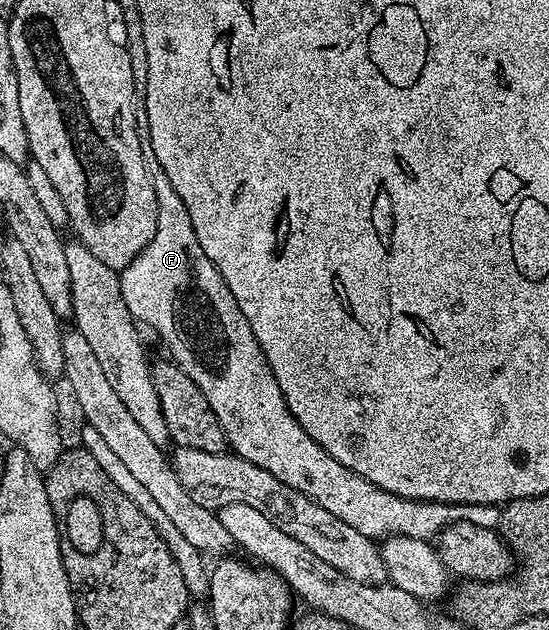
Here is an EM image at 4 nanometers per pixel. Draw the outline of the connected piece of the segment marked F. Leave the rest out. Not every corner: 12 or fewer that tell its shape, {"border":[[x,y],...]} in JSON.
{"border":[[163,170],[120,272],[229,449],[375,540],[497,523],[337,462],[292,416]]}

